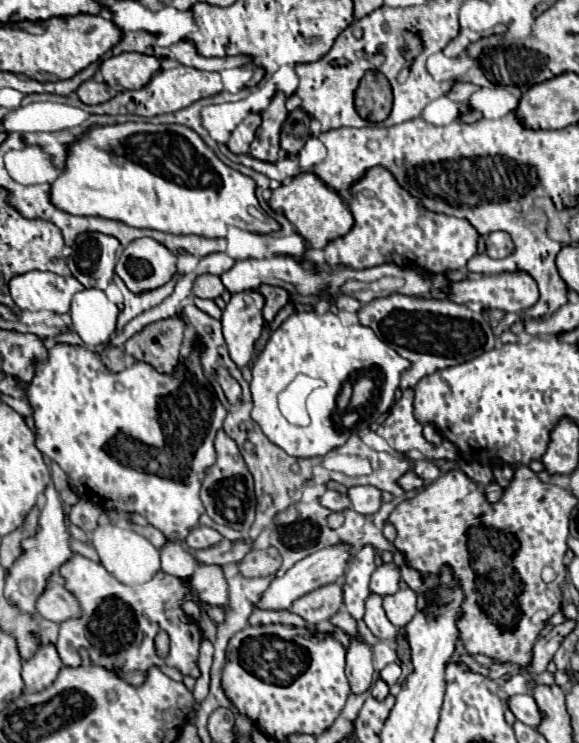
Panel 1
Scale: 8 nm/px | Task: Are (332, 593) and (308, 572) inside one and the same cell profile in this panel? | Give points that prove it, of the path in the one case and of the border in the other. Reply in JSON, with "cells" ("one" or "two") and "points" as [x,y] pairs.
{"cells":"two","points":[[290,611],[292,604],[296,600],[306,596],[312,590],[317,590],[322,586],[326,586],[326,584],[342,584]]}

